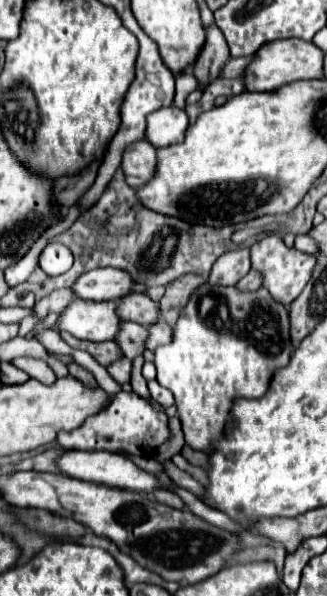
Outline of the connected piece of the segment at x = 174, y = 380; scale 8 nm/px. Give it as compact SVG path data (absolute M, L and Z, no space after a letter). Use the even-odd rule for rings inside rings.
M206 282L196 292L192 292L188 304L178 316L178 322L174 324L172 342L154 350L158 382L176 398L178 418L182 420L186 444L190 444L194 450L208 452L210 442L218 440L224 430L232 400L240 396L260 398L268 390L268 382L274 370L288 364L292 350L294 346L290 340L288 308L276 302L266 288L258 288L256 292L240 292L236 286L210 286ZM204 298L212 298L212 308L208 308Z

